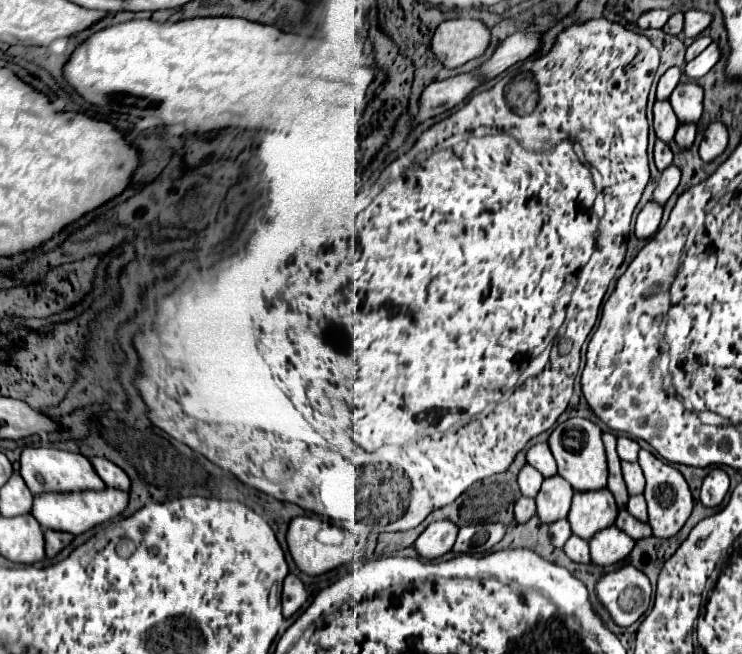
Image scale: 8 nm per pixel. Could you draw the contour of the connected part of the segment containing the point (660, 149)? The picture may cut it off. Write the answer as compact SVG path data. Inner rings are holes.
M656 142L656 146L654 146L654 162L656 162L656 168L662 172L662 170L666 170L670 164L672 164L672 152L670 152L670 148L668 148L668 144L664 144L664 142Z

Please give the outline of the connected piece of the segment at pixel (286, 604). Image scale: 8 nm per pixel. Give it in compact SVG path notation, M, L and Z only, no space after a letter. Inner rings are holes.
M288 574L284 580L284 592L282 592L282 610L284 616L290 618L296 610L300 610L300 606L306 602L306 588L300 582L298 576Z

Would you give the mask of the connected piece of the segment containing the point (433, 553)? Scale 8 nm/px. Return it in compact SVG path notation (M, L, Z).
M442 520L442 522L432 522L414 542L414 550L426 558L426 560L434 560L438 556L444 556L446 552L450 552L454 540L458 534L458 526Z

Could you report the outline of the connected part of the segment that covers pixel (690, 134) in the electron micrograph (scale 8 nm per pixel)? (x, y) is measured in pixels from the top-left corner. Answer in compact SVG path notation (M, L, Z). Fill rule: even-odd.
M680 124L678 130L676 130L676 144L680 148L690 148L694 144L694 138L696 138L696 126L694 124Z

